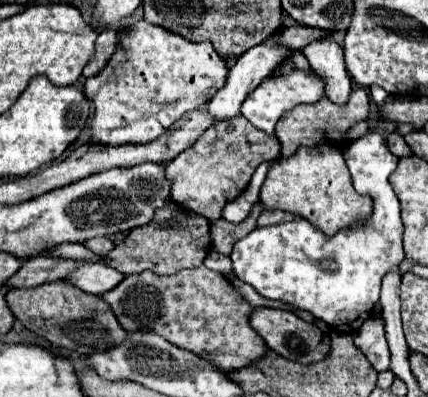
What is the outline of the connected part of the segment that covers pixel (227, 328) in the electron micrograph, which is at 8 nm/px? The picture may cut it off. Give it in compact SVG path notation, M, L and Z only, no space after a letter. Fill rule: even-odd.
M200 265L196 269L182 269L174 275L158 275L152 271L126 275L118 287L100 297L112 307L126 333L148 331L150 307L150 333L164 337L180 349L200 355L200 359L214 363L224 371L234 371L256 361L268 349L248 323L252 307L242 295L238 309L238 295L240 293L230 285L230 281L224 281L224 275Z

